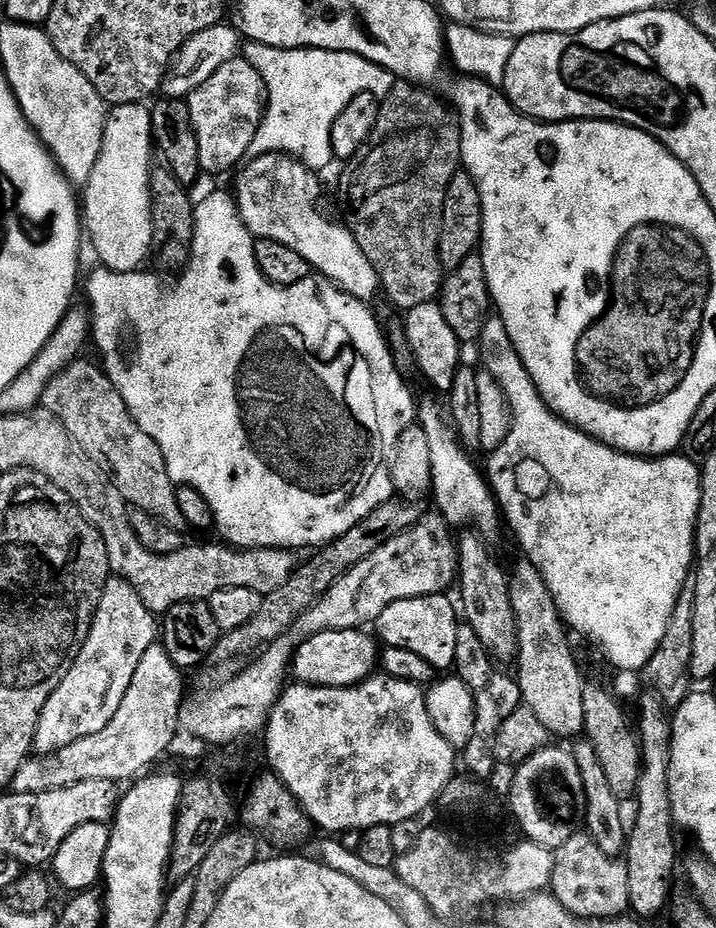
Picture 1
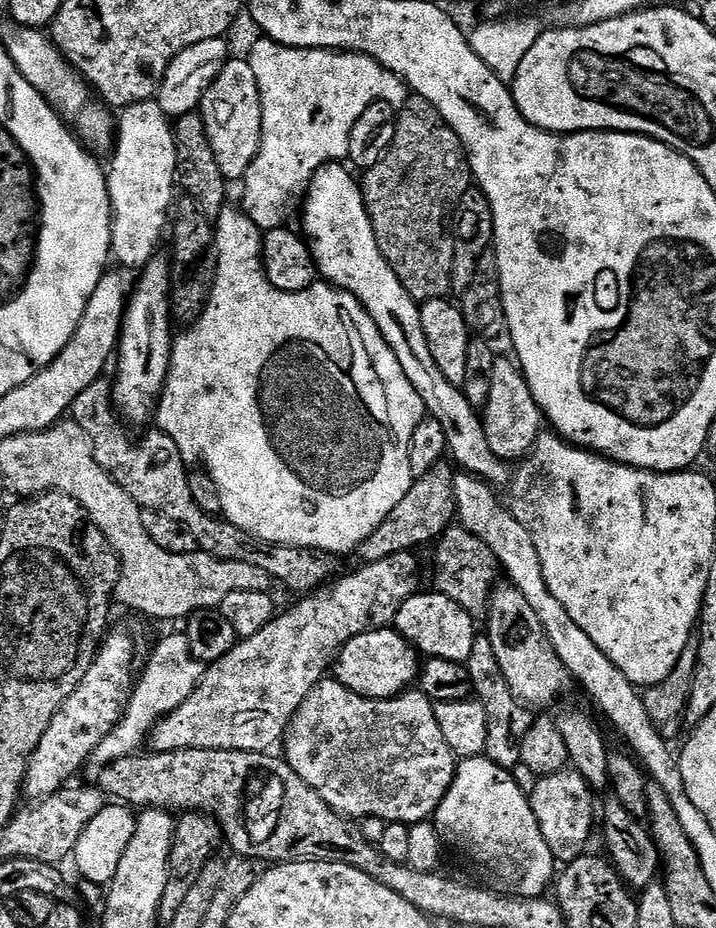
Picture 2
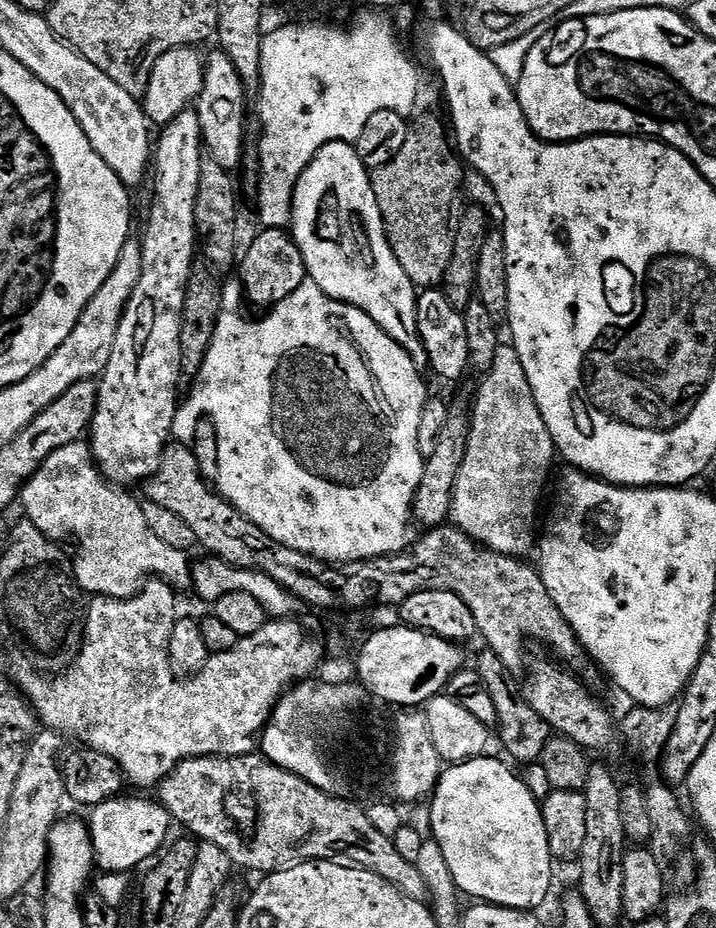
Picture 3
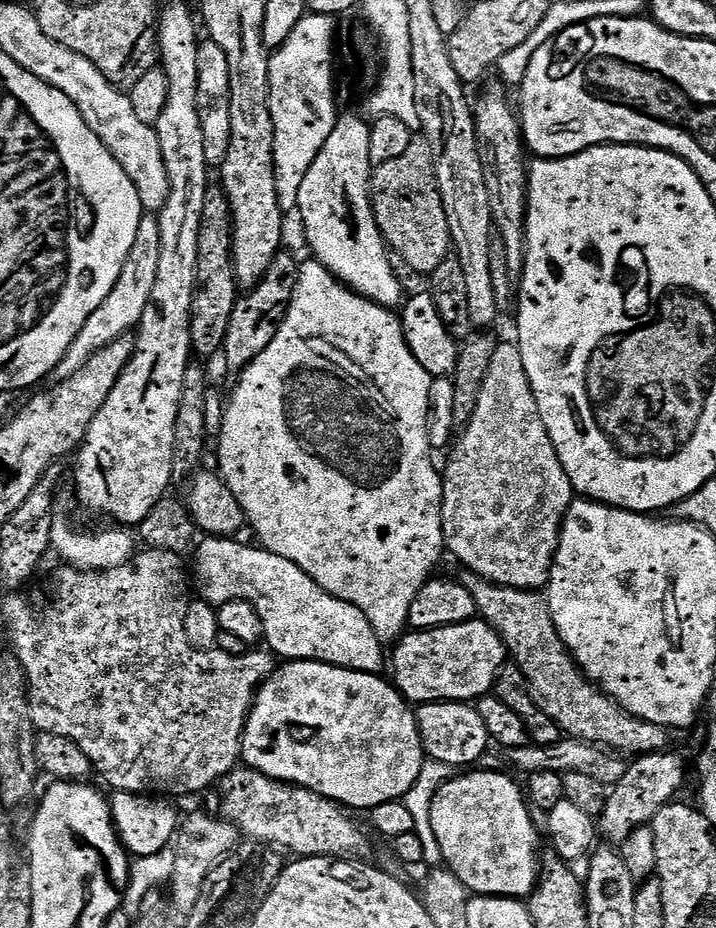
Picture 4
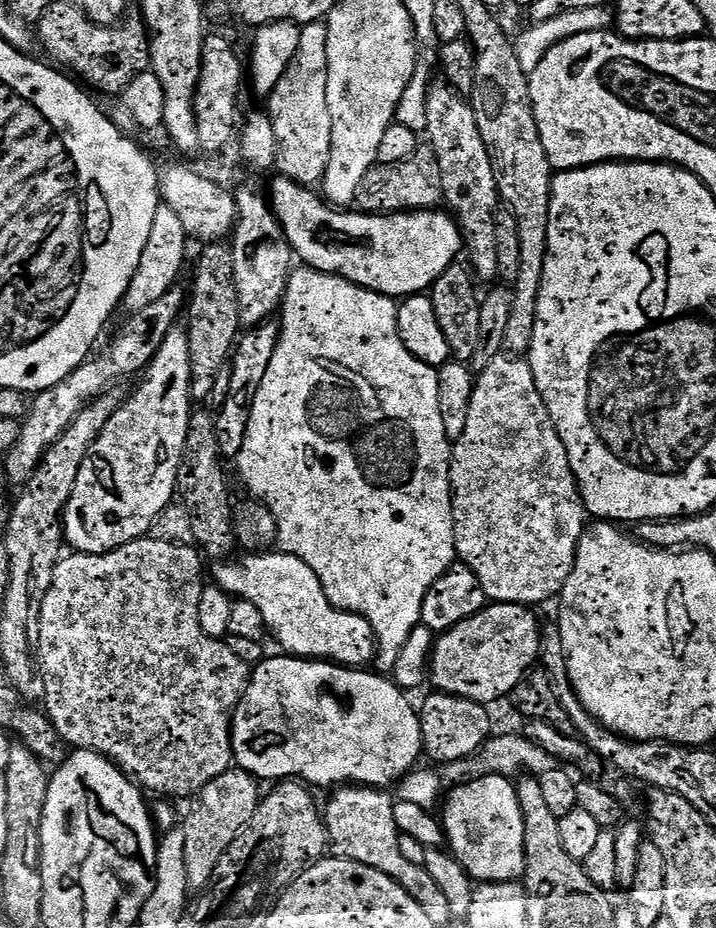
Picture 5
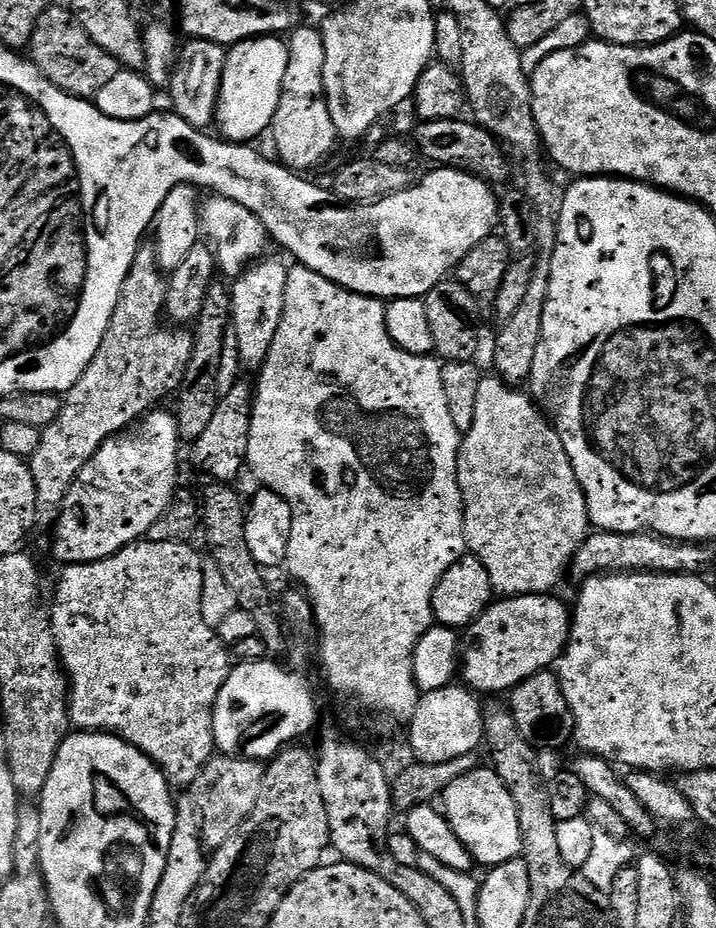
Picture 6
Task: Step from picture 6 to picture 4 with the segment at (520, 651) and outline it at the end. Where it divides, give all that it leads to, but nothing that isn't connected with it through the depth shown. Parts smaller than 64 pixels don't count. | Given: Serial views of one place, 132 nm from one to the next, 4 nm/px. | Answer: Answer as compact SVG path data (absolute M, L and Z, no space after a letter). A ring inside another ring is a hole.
M473 618L462 622L461 624L451 624L445 628L426 628L423 630L412 630L407 634L400 637L398 643L395 645L394 651L390 656L390 670L392 666L392 672L394 677L394 683L396 689L400 692L401 696L405 700L411 702L413 705L419 706L421 704L433 704L436 700L455 700L457 702L476 702L479 701L481 696L487 696L497 687L498 681L501 679L502 673L500 671L504 668L504 659L507 661L510 656L508 645L505 643L505 639L496 630L493 625L489 624L487 620L483 618Z

